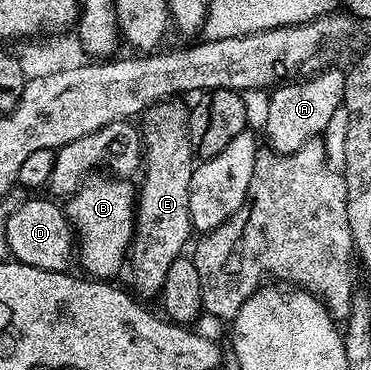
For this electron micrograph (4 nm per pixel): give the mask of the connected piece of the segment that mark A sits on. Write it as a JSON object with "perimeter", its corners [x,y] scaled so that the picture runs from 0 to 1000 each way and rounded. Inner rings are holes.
{"perimeter":[[[884,189],[809,227],[763,224],[725,251],[717,297],[717,373],[741,414],[787,416],[803,400],[871,365],[906,297],[925,289],[930,192]]]}

